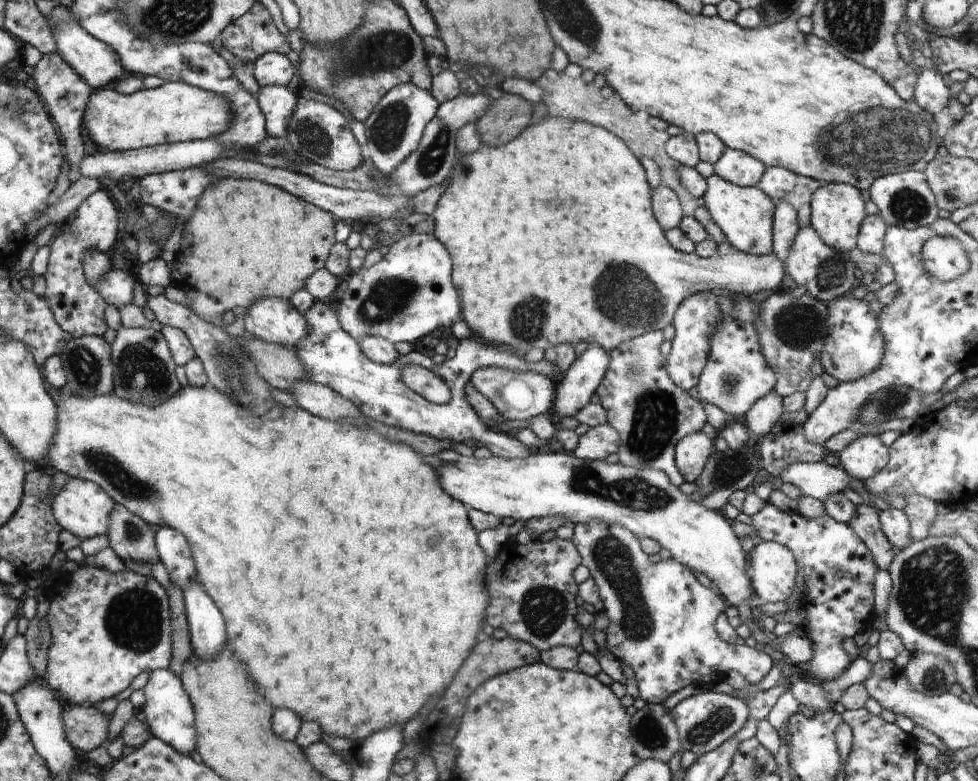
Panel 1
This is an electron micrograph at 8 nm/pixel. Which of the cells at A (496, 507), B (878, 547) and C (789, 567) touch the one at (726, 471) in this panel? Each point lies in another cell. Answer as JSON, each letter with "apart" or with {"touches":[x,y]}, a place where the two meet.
{"A":{"touches":[703,505]},"B":"apart","C":"apart"}

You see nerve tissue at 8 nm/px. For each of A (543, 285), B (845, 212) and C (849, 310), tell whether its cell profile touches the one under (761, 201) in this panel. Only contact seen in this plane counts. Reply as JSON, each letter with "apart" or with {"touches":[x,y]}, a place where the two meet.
{"A":{"touches":[754,254]},"B":"apart","C":"apart"}

